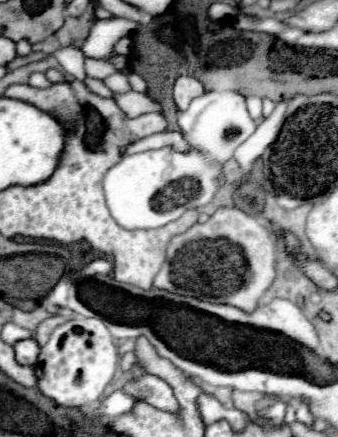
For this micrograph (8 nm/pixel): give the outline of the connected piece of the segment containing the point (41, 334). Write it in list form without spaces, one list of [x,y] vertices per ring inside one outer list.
[[[54,315],[54,317],[48,317],[48,319],[44,319],[36,329],[34,329],[34,339],[40,343],[40,345],[44,345],[46,341],[48,341],[48,337],[50,337],[50,333],[52,333],[52,329],[54,327],[58,327],[58,325],[62,325],[66,321],[66,317],[62,317],[62,315]]]

